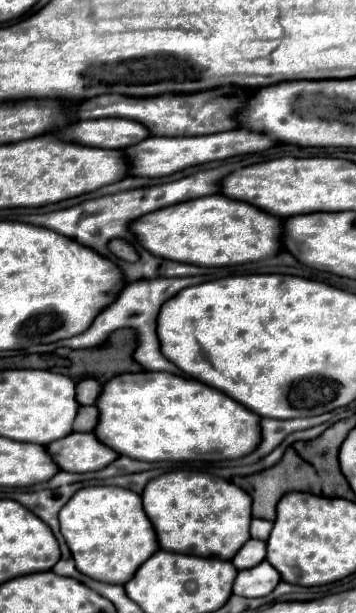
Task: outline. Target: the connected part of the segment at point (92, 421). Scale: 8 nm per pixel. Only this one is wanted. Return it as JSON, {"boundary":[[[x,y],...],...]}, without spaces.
{"boundary":[[[80,407],[78,409],[78,415],[74,419],[72,431],[90,433],[90,431],[94,431],[96,423],[98,423],[98,409],[96,407]]]}

